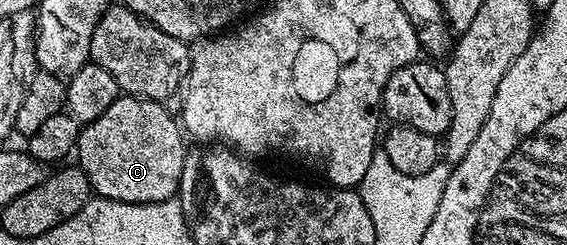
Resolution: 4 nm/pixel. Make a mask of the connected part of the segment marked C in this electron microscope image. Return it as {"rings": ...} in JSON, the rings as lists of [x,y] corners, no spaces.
{"rings":[[[121,94],[95,122],[78,131],[75,160],[100,199],[154,204],[174,199],[180,193],[186,137],[174,113],[172,116],[165,108],[168,107],[159,100]]]}

